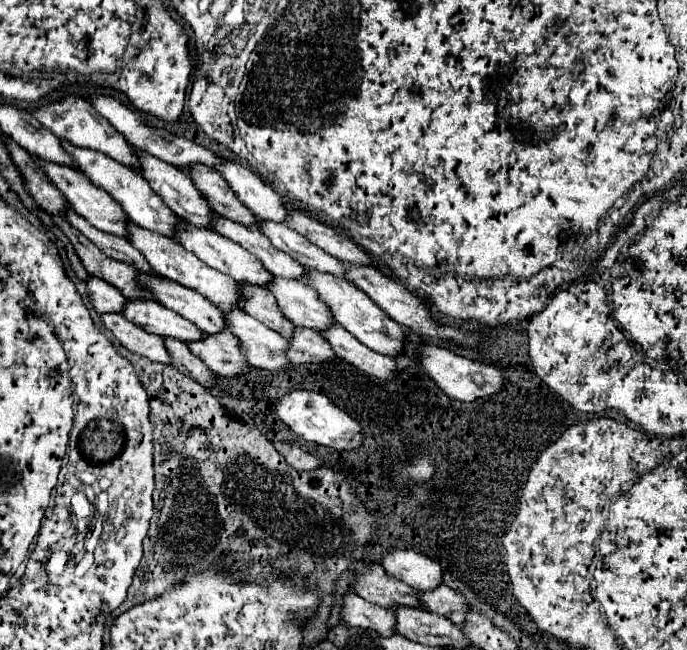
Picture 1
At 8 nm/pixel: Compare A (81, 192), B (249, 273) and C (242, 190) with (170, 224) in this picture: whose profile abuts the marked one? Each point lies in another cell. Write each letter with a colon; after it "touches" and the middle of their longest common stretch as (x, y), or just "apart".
A: touches (106, 191)
B: touches (178, 230)
C: apart

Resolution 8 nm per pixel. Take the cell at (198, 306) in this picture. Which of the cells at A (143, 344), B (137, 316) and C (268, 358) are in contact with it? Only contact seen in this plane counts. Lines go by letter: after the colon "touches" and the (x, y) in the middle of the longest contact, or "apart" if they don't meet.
A: apart
B: touches (181, 316)
C: touches (226, 321)

